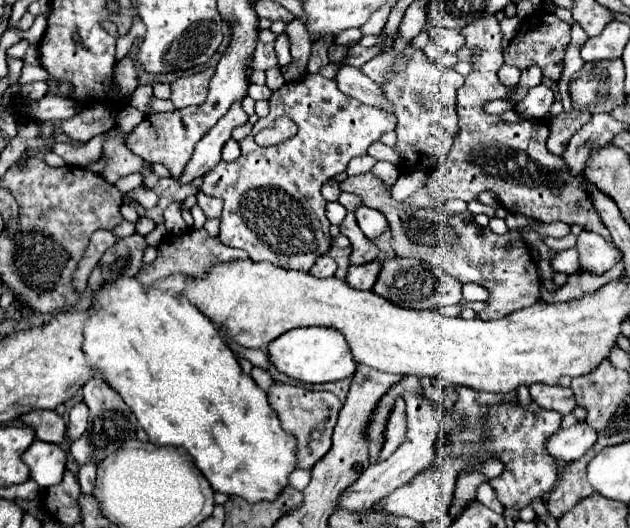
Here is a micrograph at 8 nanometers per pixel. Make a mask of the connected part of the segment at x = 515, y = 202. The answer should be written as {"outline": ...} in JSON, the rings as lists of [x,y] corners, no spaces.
{"outline":[[[481,18],[465,26],[461,30],[461,36],[465,38],[465,46],[471,46],[477,52],[465,84],[457,90],[459,132],[455,134],[455,142],[445,160],[429,174],[425,182],[427,194],[437,204],[443,204],[451,198],[471,202],[479,192],[491,190],[497,194],[499,202],[513,214],[523,214],[545,224],[577,224],[583,230],[599,232],[601,236],[611,240],[607,228],[589,202],[589,194],[583,188],[581,176],[571,176],[565,162],[547,150],[547,124],[543,120],[527,120],[517,112],[505,112],[501,116],[483,112],[483,92],[499,92],[499,88],[507,88],[497,78],[497,70],[503,66],[503,34],[497,18]]]}

